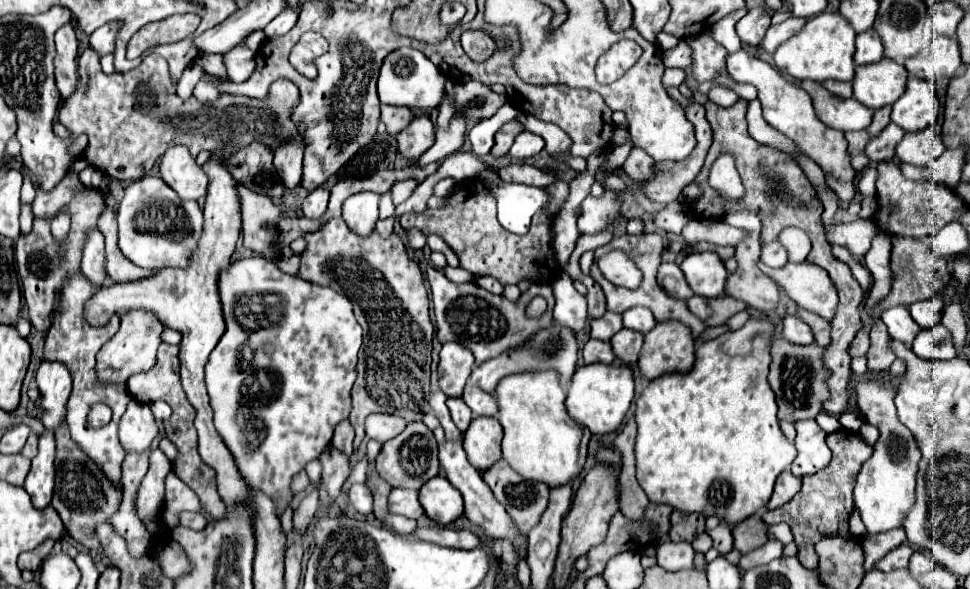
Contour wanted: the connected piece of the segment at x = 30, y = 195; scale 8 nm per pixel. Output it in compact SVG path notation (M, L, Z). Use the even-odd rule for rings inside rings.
M25 170L23 174L23 184L21 188L21 204L31 204L36 197L31 174Z

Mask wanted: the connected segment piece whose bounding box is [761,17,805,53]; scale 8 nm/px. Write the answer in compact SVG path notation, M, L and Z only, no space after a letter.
M789 17L787 21L779 23L779 25L771 25L767 29L767 35L761 43L761 47L767 51L767 53L775 53L775 49L785 43L789 37L797 35L805 25L805 19L803 17Z

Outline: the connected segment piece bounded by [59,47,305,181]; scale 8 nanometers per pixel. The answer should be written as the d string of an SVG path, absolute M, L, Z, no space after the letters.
M89 47L79 57L79 75L79 87L63 101L59 121L77 135L87 133L89 145L83 151L83 159L119 181L145 177L155 161L175 145L185 145L191 155L197 157L203 149L215 151L219 147L235 147L239 151L251 145L251 141L259 141L271 151L275 151L279 143L287 143L287 139L301 139L301 143L305 143L291 119L291 107L299 103L299 89L287 79L277 79L265 101L243 95L219 95L213 107L205 107L193 95L187 101L175 95L169 65L155 53L147 55L139 67L127 73L105 75L99 57Z

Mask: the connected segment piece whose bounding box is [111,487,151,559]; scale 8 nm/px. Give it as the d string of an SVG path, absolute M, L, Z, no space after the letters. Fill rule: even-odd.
M123 487L123 503L121 503L119 511L111 517L111 525L117 531L117 535L121 535L127 541L129 553L135 559L139 559L139 557L143 557L149 551L151 535L143 527L141 519L137 517L135 497L137 497L137 491L133 493L131 487Z

